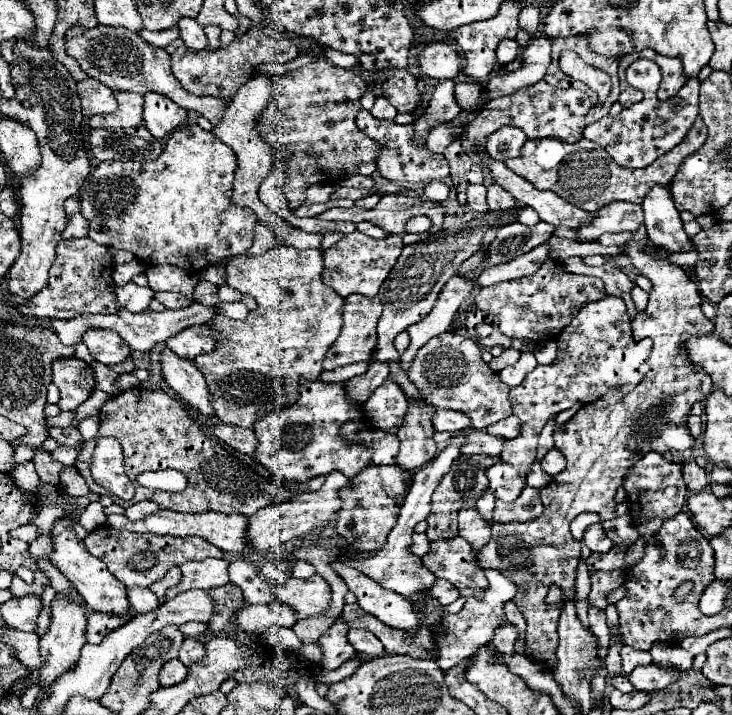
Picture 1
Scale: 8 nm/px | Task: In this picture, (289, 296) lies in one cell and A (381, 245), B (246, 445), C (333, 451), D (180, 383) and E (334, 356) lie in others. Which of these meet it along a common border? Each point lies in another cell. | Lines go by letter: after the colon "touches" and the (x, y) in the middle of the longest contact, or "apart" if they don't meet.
A: touches (325, 282)
B: touches (236, 425)
C: touches (289, 404)
D: touches (206, 384)
E: touches (336, 337)

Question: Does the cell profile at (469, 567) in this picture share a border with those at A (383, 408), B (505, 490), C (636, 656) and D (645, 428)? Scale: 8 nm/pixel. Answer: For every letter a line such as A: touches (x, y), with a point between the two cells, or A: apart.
A: apart
B: apart
C: apart
D: touches (478, 563)

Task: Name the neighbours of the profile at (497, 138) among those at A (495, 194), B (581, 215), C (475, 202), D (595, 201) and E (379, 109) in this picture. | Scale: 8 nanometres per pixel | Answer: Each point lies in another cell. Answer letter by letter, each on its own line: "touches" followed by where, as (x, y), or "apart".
A: apart
B: touches (493, 158)
C: apart
D: touches (516, 155)
E: apart

